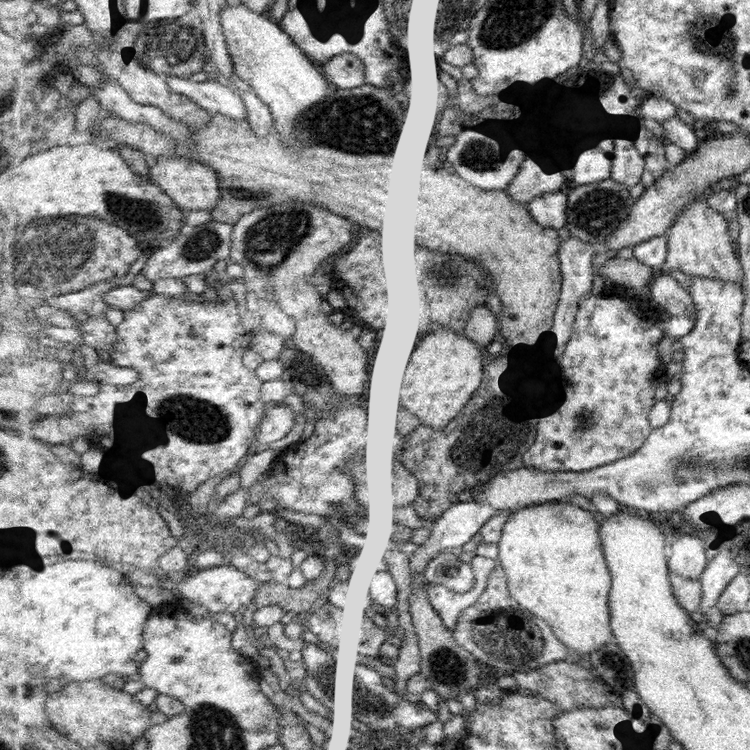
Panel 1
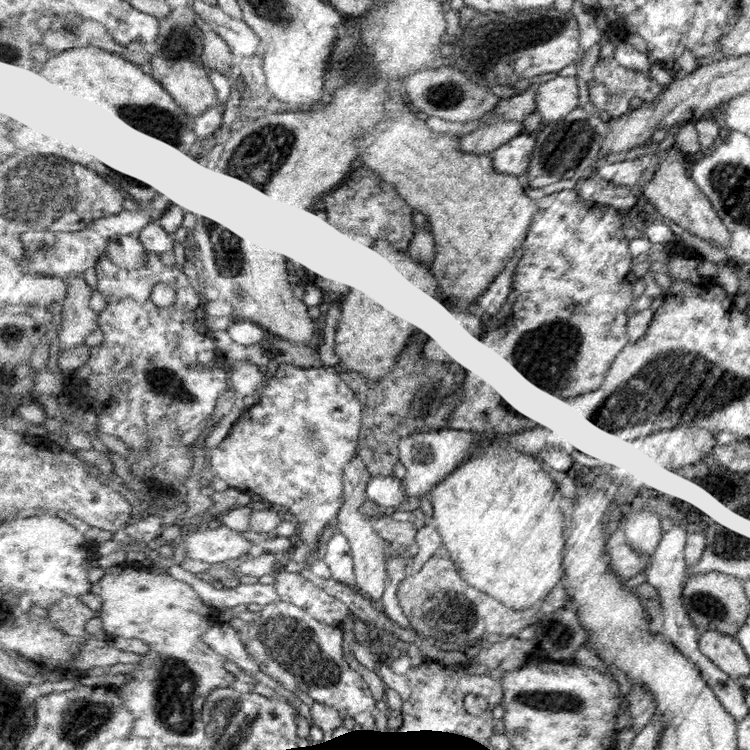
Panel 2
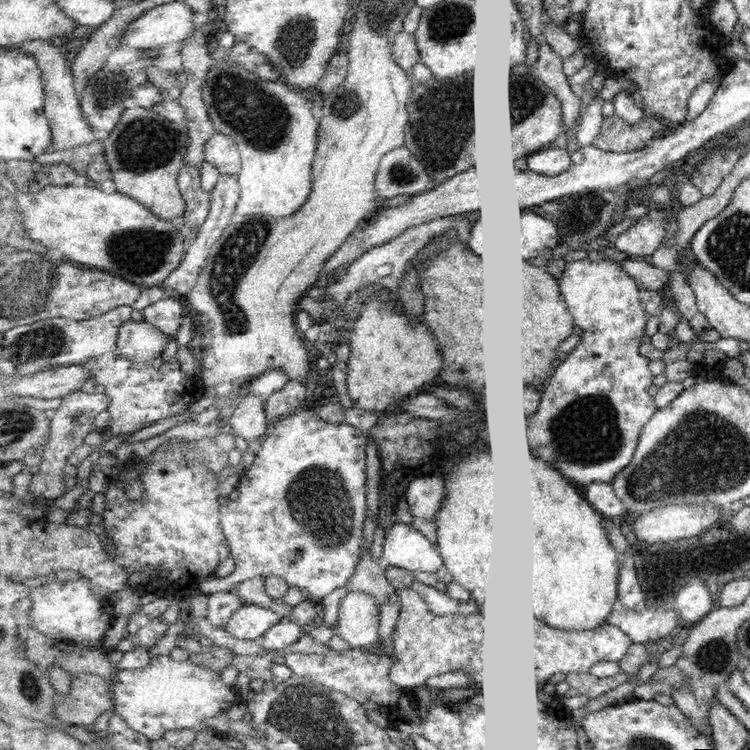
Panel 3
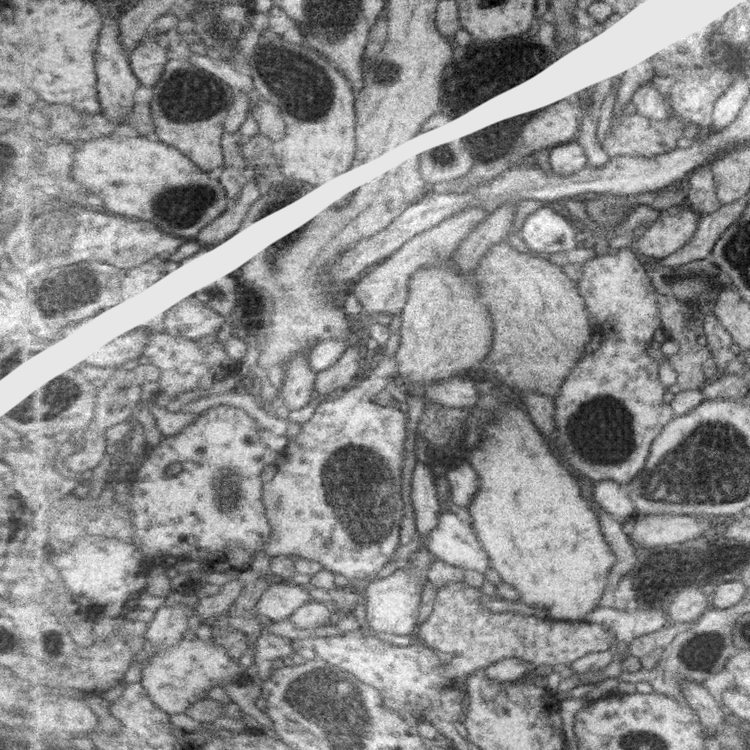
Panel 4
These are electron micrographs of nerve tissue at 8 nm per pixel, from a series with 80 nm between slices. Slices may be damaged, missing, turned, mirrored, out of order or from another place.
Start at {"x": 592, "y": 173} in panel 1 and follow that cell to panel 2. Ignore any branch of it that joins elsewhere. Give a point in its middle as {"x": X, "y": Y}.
{"x": 557, "y": 98}

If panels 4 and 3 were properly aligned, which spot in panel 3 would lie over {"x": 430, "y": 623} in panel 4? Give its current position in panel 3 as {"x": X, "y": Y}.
{"x": 393, "y": 629}

